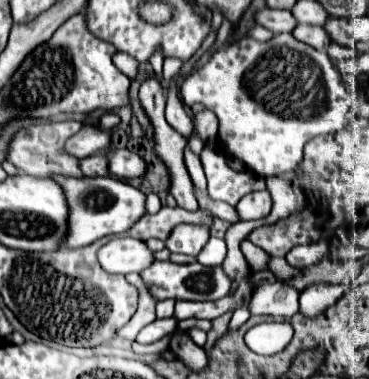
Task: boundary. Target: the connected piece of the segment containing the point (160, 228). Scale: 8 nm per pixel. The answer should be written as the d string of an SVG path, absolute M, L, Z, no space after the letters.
M162 206L162 210L154 216L144 214L130 230L128 236L138 236L138 240L148 240L148 238L160 238L166 240L166 236L172 232L174 224L212 224L212 216L206 214L204 210L198 212L186 212L182 208L168 208Z

